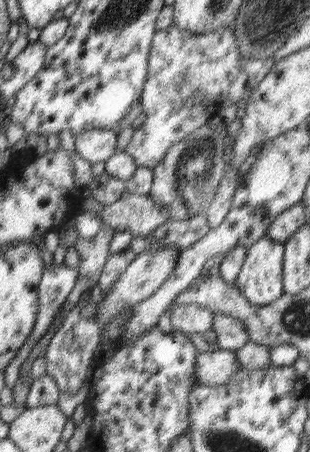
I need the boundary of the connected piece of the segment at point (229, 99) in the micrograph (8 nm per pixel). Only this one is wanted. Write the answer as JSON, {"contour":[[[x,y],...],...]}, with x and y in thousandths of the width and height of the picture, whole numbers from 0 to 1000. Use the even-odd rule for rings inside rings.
{"contour":[[[748,53],[684,71],[619,75],[552,55],[503,71],[448,221],[471,265],[435,288],[400,332],[432,350],[439,369],[503,372],[548,327],[671,274],[703,243],[748,230],[790,237],[797,208],[877,155],[877,137],[797,131],[771,115],[755,62]]]}

